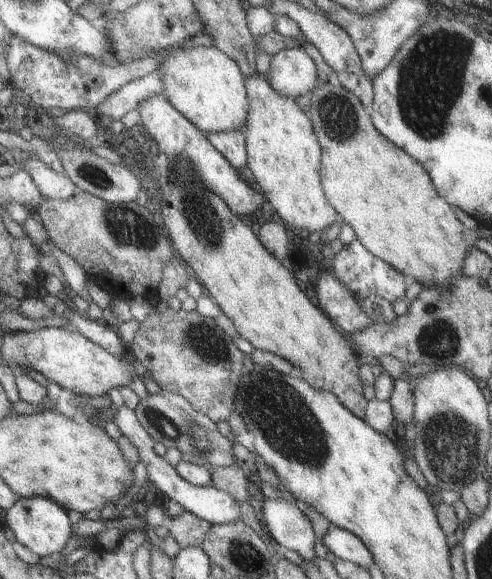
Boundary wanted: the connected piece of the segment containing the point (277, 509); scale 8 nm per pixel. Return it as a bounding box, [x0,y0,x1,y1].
[262,497,318,562]

